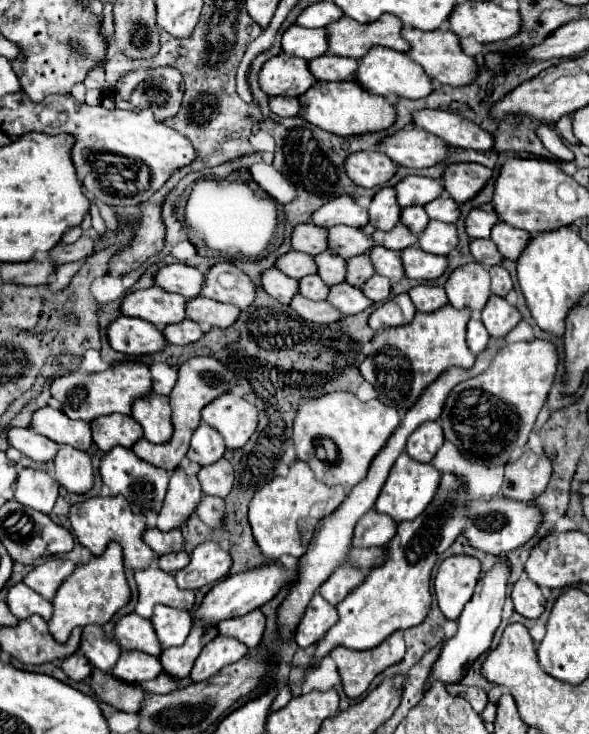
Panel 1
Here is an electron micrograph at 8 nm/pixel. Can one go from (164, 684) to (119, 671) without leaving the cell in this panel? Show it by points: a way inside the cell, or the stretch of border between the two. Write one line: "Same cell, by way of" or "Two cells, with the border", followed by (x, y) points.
Two cells, with the border (140, 686), (141, 683), (146, 683), (148, 680), (154, 680), (154, 678), (157, 678), (163, 671)

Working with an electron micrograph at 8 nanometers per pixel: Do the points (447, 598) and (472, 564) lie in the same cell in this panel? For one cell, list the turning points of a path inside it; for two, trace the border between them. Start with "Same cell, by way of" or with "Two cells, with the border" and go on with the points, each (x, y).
Same cell, by way of (456, 580)

